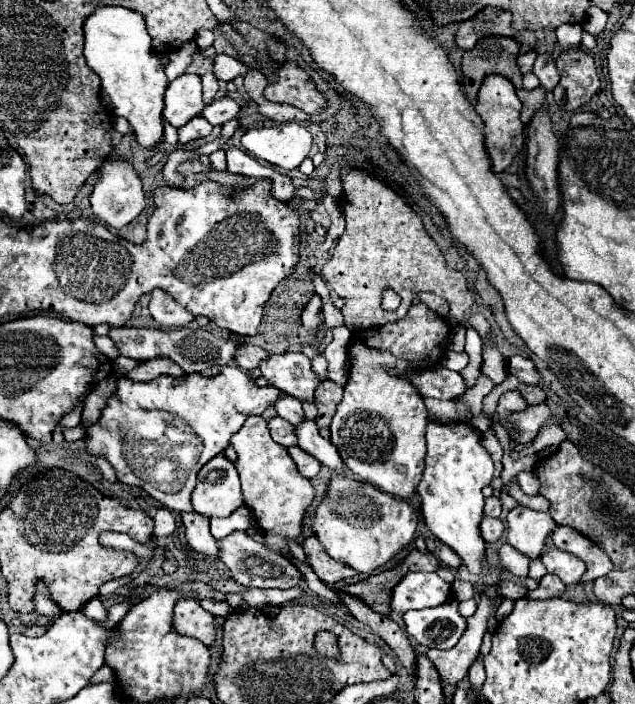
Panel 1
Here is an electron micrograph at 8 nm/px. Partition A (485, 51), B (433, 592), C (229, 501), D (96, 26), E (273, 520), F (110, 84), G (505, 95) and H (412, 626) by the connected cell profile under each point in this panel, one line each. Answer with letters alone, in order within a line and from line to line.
A
B
C
D F
E
G
H

